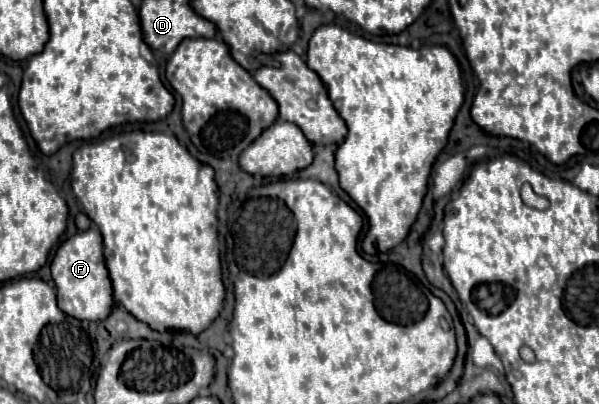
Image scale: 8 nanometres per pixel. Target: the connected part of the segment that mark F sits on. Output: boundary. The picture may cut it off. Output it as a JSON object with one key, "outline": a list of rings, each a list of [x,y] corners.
{"outline":[[[92,225],[88,231],[76,233],[64,243],[60,243],[52,265],[52,279],[56,283],[58,307],[76,319],[102,321],[112,309],[112,287],[108,279],[108,269],[102,257],[102,237],[100,231]]]}

